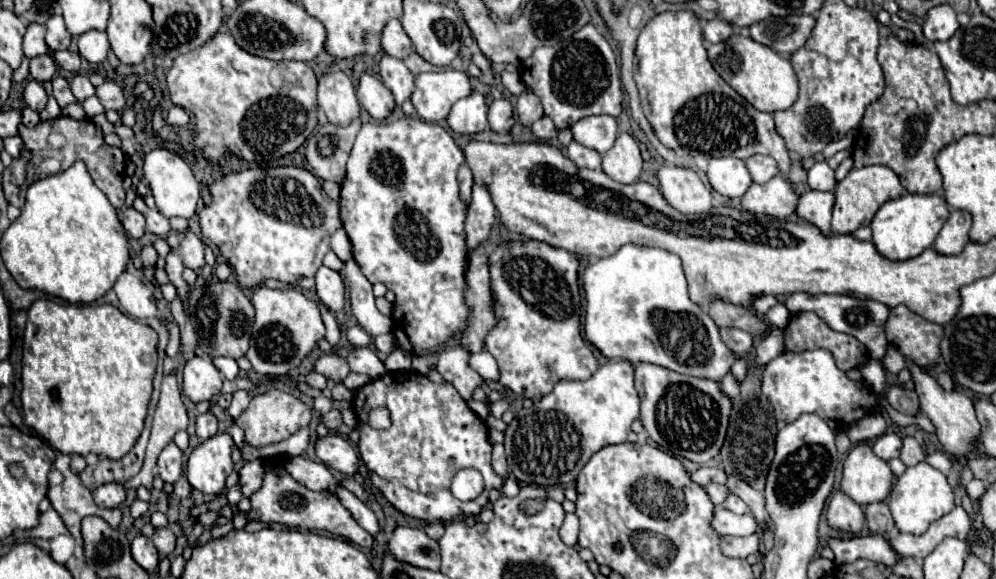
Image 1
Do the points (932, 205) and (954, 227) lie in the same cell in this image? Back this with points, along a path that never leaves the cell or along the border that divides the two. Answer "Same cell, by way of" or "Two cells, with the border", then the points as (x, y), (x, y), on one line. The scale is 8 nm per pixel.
Two cells, with the border (931, 248), (940, 229), (950, 216), (950, 209)

